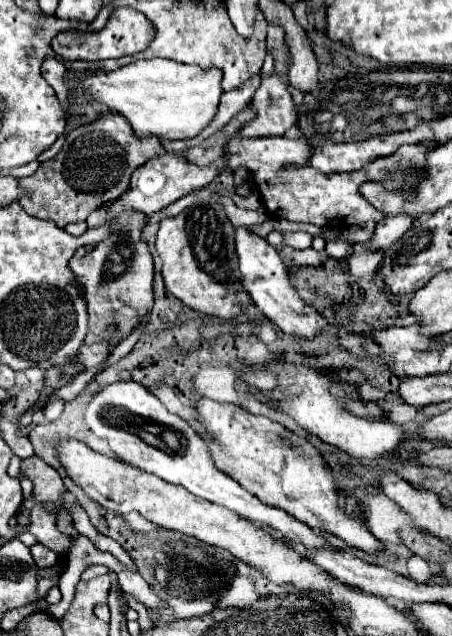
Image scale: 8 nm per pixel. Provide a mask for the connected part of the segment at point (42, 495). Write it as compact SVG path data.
M32 456L22 460L22 472L34 482L34 498L38 502L54 502L56 506L62 506L60 494L66 492L66 488L52 466L48 466L38 456Z

